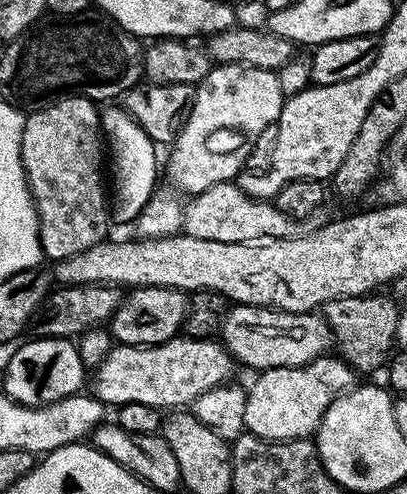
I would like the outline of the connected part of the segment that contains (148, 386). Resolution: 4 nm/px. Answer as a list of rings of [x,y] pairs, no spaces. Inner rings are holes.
[[[179,335],[162,345],[115,344],[109,355],[93,370],[93,396],[107,407],[128,403],[148,403],[159,411],[174,411],[189,406],[204,391],[227,384],[236,362],[218,339]]]

